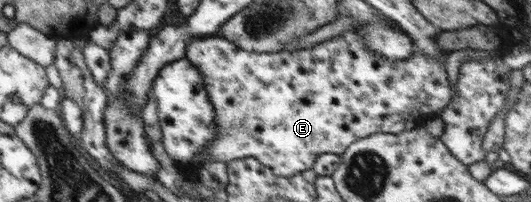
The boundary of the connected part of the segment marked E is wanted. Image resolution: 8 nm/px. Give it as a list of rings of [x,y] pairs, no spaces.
[[[357,29],[347,30],[341,36],[332,37],[324,42],[315,44],[308,48],[290,51],[279,51],[275,53],[258,53],[249,52],[239,48],[235,43],[223,37],[209,36],[206,38],[195,38],[193,41],[189,41],[186,44],[186,57],[192,62],[193,67],[197,67],[200,73],[203,75],[203,82],[208,92],[209,98],[213,103],[216,110],[216,130],[218,134],[212,144],[203,146],[204,152],[196,154],[195,161],[203,162],[229,162],[235,160],[235,158],[245,158],[247,156],[253,156],[259,160],[263,166],[271,168],[277,176],[295,176],[300,172],[309,170],[316,161],[316,158],[320,154],[343,154],[351,143],[363,137],[375,134],[376,132],[384,132],[391,134],[399,134],[414,127],[415,118],[420,114],[437,114],[443,115],[445,108],[450,104],[452,100],[451,84],[447,77],[447,71],[443,63],[438,63],[435,59],[428,57],[421,51],[417,51],[414,46],[414,51],[410,57],[403,60],[392,62],[386,56],[372,53],[366,44],[362,41],[362,38],[358,35]]]

